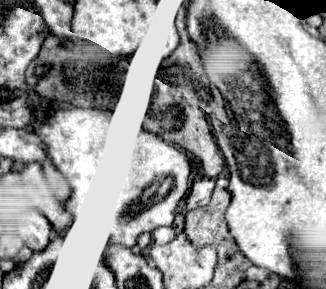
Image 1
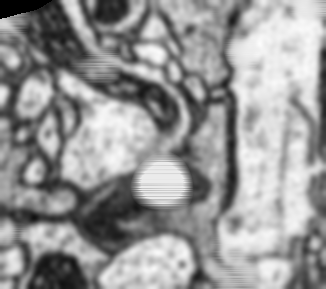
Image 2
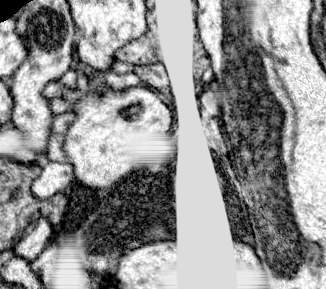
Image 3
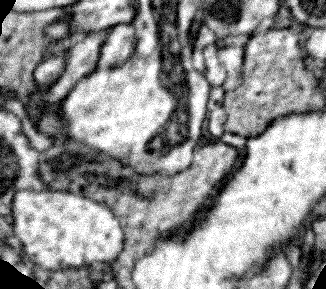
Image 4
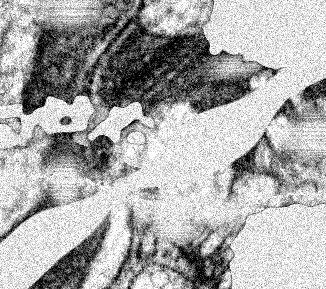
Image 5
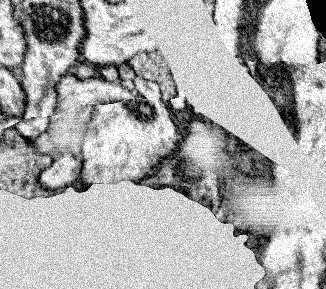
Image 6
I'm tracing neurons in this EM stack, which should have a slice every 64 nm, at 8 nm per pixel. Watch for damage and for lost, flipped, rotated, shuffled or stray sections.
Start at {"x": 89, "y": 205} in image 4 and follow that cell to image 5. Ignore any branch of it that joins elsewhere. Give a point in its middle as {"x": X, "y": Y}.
{"x": 175, "y": 9}

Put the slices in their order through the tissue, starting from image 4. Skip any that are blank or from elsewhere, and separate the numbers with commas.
4, 2, 1, 6, 3, 5

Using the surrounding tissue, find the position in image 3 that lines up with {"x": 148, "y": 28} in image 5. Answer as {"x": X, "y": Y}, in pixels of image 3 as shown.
{"x": 238, "y": 241}

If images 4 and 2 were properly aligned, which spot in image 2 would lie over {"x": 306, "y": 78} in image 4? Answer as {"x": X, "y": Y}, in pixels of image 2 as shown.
{"x": 223, "y": 1}

